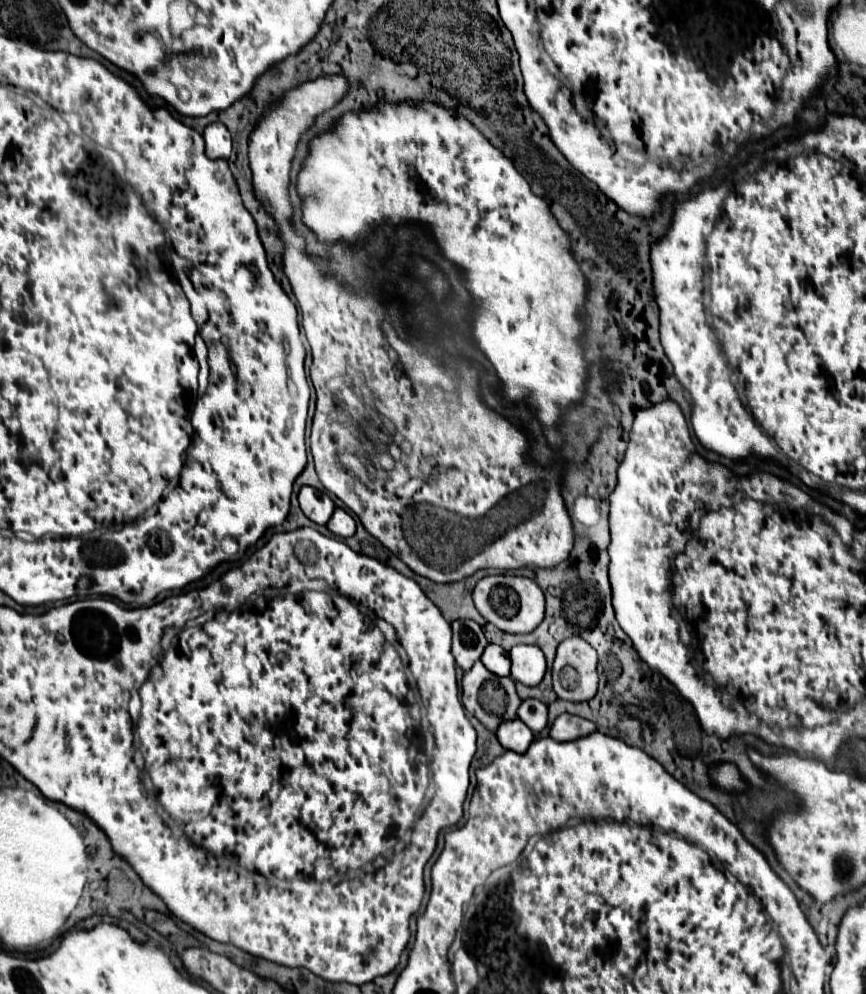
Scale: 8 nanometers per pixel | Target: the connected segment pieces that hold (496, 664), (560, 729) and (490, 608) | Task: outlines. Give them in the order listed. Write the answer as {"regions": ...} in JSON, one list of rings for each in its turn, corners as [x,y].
{"regions":[[[[488,644],[484,654],[482,654],[482,664],[498,676],[508,676],[510,674],[510,656],[508,652],[498,646],[498,644]]],[[[562,714],[554,720],[550,728],[550,738],[558,742],[568,742],[568,740],[578,740],[582,736],[588,736],[596,732],[596,724],[574,714]]],[[[508,574],[486,576],[476,584],[472,598],[478,612],[502,632],[526,634],[534,630],[544,618],[544,592],[534,580],[524,576],[508,576]]]]}

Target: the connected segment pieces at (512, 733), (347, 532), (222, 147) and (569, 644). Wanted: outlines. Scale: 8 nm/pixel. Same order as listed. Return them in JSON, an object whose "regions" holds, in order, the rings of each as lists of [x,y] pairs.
{"regions":[[[[518,718],[502,722],[496,736],[506,750],[514,750],[518,754],[524,754],[534,740],[534,732]]],[[[336,508],[334,510],[334,514],[332,514],[332,518],[328,520],[328,530],[330,532],[334,532],[336,536],[340,536],[340,538],[350,538],[350,536],[354,536],[354,532],[356,532],[356,522],[354,522],[354,518],[348,514],[348,512],[344,512],[342,508]]],[[[214,122],[214,124],[206,126],[204,140],[206,140],[206,154],[210,158],[228,158],[230,156],[232,140],[230,140],[230,132],[226,130],[226,126],[222,126],[222,122]]],[[[568,638],[558,646],[552,666],[554,692],[562,700],[586,702],[598,690],[596,650],[582,638]]]]}

